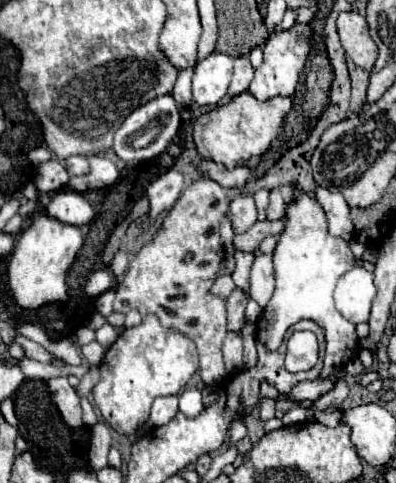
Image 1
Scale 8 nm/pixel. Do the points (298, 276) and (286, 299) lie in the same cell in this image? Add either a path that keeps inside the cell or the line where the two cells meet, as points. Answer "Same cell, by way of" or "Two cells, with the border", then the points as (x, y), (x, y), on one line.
Same cell, by way of (290, 288)

